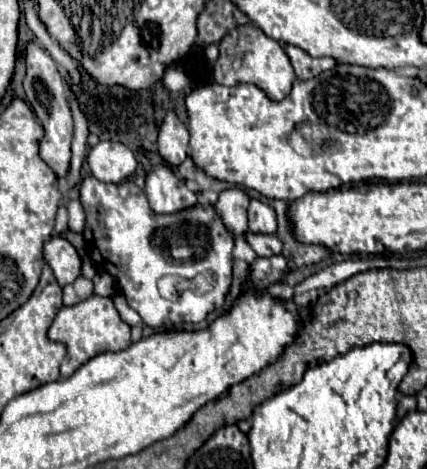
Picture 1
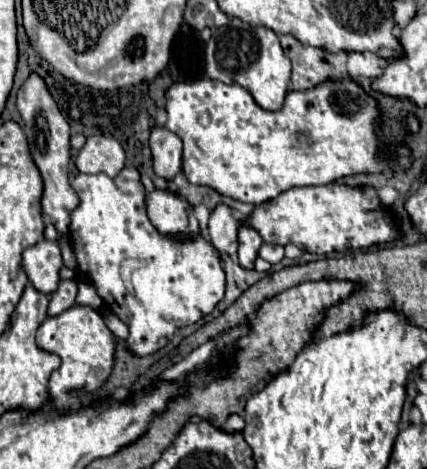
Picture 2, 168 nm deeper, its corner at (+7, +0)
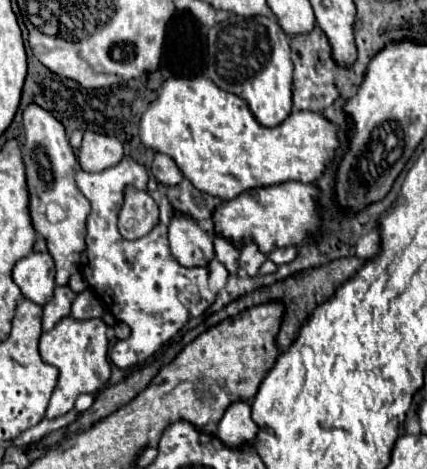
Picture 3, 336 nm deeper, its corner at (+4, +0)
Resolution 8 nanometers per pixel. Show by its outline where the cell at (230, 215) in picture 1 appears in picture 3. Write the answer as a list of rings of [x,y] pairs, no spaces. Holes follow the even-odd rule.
[[[218,234],[214,236],[214,250],[216,250],[216,258],[228,268],[228,272],[236,274],[240,250],[232,246],[232,242],[228,242],[224,236],[218,236]]]

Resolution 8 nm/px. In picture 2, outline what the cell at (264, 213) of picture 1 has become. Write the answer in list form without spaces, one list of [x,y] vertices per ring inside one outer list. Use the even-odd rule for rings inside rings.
[[[243,224],[239,226],[239,266],[241,268],[247,268],[247,270],[253,268],[261,244],[263,244],[263,240],[255,230],[251,230]]]

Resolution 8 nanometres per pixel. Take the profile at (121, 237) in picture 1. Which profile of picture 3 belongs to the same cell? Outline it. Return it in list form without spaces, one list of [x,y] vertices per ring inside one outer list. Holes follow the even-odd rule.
[[[124,156],[120,164],[102,170],[98,174],[88,174],[84,170],[76,172],[76,184],[80,192],[90,200],[91,211],[86,220],[86,258],[82,260],[82,274],[88,286],[100,296],[106,310],[120,322],[130,326],[130,336],[118,340],[110,352],[112,362],[128,370],[138,362],[146,362],[164,344],[168,344],[188,320],[202,316],[212,302],[216,292],[208,288],[208,268],[194,266],[186,268],[172,258],[168,248],[168,228],[172,207],[167,197],[156,190],[150,196],[159,208],[159,221],[146,236],[138,240],[126,240],[118,232],[118,214],[122,208],[124,186],[136,186],[138,190],[148,190],[148,172],[142,164]]]

